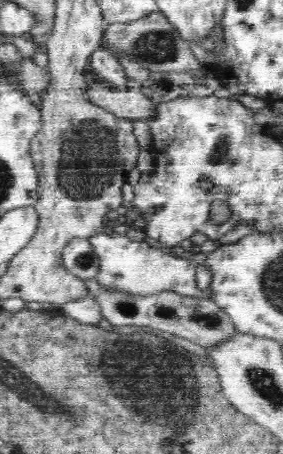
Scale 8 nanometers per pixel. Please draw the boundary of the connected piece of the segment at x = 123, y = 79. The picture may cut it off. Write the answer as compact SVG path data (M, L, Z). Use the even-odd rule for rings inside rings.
M96 50L91 55L92 68L96 77L103 78L106 84L114 86L119 92L130 92L131 79L120 60L109 56L106 51Z

